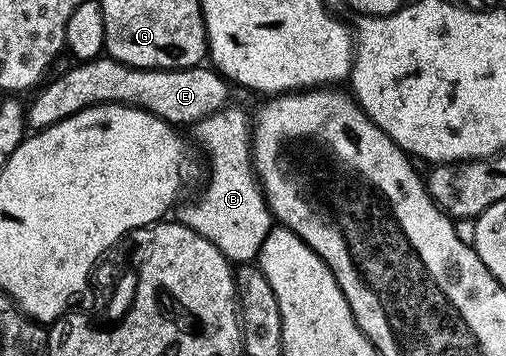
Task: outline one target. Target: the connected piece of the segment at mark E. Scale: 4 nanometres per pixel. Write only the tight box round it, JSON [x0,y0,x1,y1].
[26,55,231,130]

